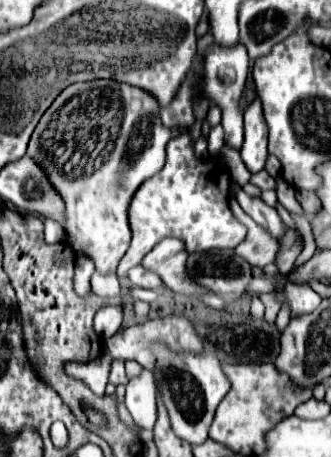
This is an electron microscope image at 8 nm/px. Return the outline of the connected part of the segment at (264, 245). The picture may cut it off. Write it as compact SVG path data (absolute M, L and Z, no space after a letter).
M230 200L230 206L234 210L234 216L248 228L244 242L236 248L236 252L242 258L246 258L246 262L250 262L258 268L264 268L266 264L276 262L280 244L270 234L266 234L266 230L262 226L258 226L248 214L244 214L244 210L238 206L236 200Z

